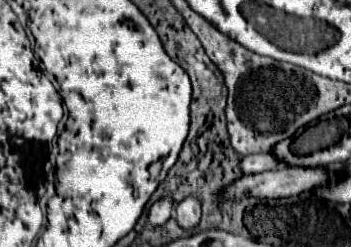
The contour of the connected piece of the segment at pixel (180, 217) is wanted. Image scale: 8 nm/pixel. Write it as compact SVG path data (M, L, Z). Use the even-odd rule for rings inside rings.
M185 198L183 202L179 202L175 206L175 220L183 230L191 230L199 224L201 218L201 204L199 200L193 198Z

